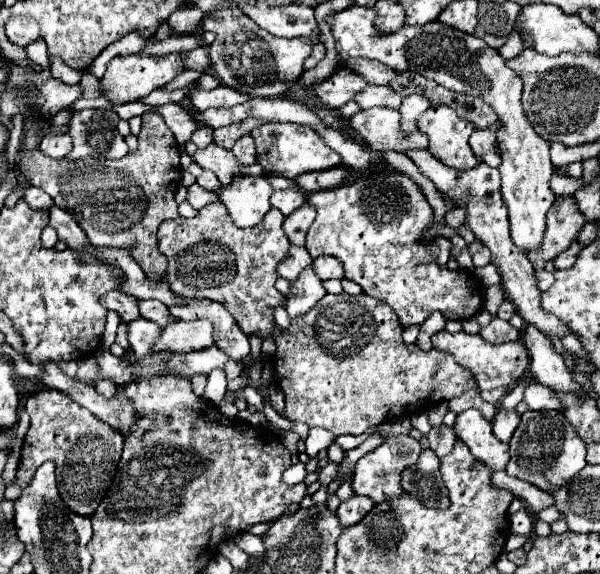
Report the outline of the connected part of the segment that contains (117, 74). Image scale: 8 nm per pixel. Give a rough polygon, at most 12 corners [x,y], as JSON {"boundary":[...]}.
{"boundary":[[184,52],[116,56],[100,80],[108,100],[134,102],[186,70]]}

